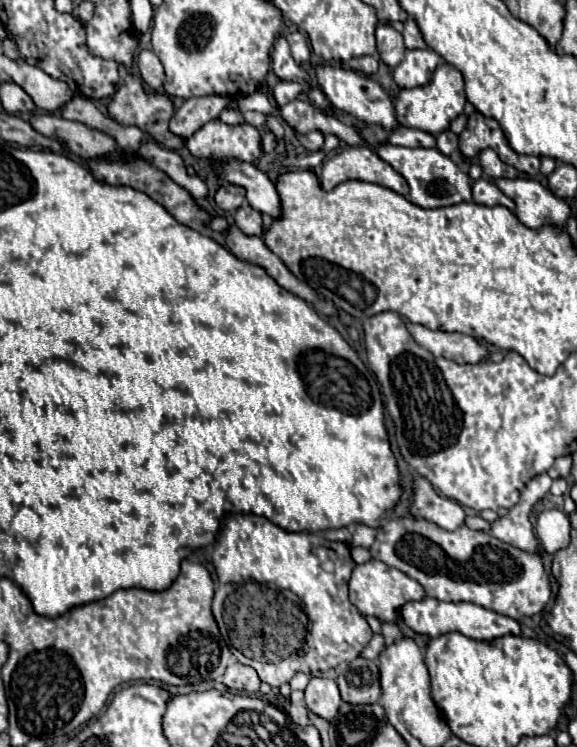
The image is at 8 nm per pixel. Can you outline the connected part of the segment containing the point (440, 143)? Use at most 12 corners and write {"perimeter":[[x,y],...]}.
{"perimeter":[[453,131],[437,135],[437,149],[451,155],[457,149],[459,136]]}

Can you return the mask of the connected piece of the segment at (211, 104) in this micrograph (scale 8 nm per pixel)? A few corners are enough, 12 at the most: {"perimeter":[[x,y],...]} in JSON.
{"perimeter":[[189,97],[169,127],[189,139],[227,109],[231,97]]}

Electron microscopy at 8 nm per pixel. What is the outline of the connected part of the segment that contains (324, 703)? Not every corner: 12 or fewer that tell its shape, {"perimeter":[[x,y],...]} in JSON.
{"perimeter":[[311,677],[305,705],[331,721],[341,695],[333,679]]}

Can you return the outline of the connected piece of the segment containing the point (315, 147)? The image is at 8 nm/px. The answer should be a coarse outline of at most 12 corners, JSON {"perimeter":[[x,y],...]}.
{"perimeter":[[319,131],[297,135],[301,145],[309,151],[323,147]]}

